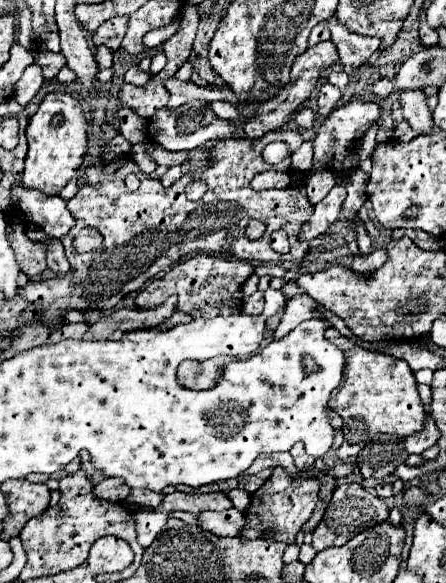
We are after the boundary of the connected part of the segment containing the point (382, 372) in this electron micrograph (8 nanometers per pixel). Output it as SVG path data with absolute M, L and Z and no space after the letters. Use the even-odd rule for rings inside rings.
M327 330L325 338L341 346L345 354L345 368L343 368L343 382L339 388L331 392L329 408L335 410L343 418L343 444L339 448L339 458L355 456L355 448L359 448L359 436L373 438L375 434L395 434L395 436L409 436L423 428L425 424L425 408L417 394L417 382L413 370L405 360L399 360L389 354L381 354L375 350L365 350L351 340L339 336L337 330ZM347 436L353 436L347 438Z

